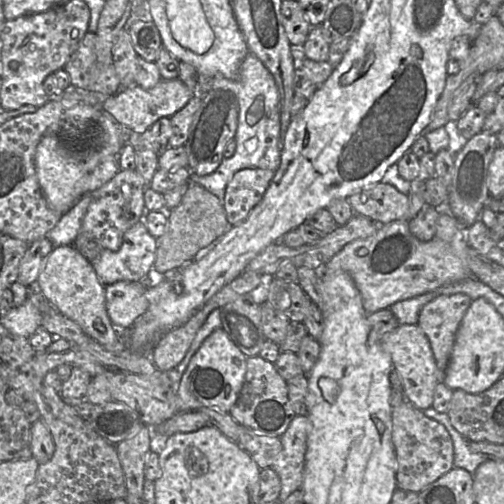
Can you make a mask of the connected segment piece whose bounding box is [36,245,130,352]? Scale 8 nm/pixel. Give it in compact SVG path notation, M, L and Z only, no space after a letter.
M74 245L55 246L37 278L37 286L49 302L64 316L76 322L83 332L106 350L130 349L121 341L118 329L111 322L105 300L105 287L92 264Z

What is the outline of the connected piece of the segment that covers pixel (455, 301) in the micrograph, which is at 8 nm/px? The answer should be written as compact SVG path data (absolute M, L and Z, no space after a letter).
M463 293L440 295L424 305L419 313L417 325L429 340L439 383L444 383L457 331L471 302L472 299Z

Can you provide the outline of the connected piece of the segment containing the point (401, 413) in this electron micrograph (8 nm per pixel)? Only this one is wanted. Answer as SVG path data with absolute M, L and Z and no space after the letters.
M410 402L392 409L392 442L397 458L397 488L419 493L454 467L454 447L441 423L427 417Z

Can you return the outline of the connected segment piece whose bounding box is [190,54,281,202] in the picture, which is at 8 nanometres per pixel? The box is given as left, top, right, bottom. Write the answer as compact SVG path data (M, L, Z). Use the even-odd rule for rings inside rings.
M248 54L243 60L239 77L235 80L222 76L210 78L199 77L199 93L212 89L228 90L235 94L239 103L238 127L235 134L236 150L230 158L224 158L219 167L209 175L193 174L190 182L197 183L218 197L222 202L228 183L240 170L260 168L276 171L281 163L281 125L279 113L279 94L272 74L264 64L253 54Z

